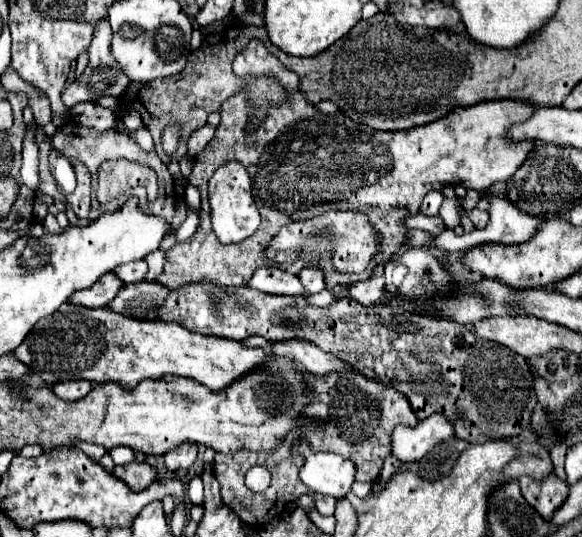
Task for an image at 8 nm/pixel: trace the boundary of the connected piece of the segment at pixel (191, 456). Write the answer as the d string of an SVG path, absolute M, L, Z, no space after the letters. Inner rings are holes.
M179 444L177 448L171 448L165 452L165 464L169 470L187 470L197 460L197 446L195 444Z

